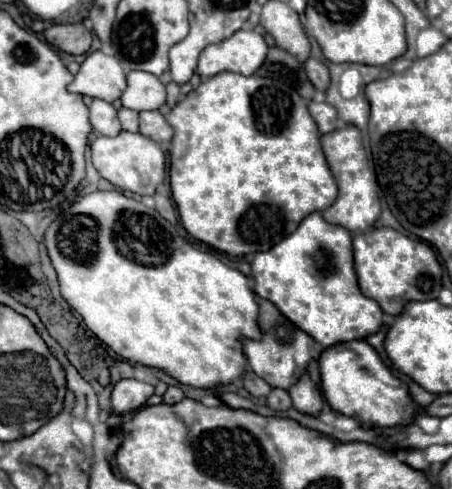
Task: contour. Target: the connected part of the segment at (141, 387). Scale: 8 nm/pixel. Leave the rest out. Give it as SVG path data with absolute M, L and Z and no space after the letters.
M119 380L113 388L113 396L111 396L111 404L113 410L117 414L125 414L125 412L133 412L141 406L145 406L147 398L155 392L155 386L149 382L141 382L141 380Z

